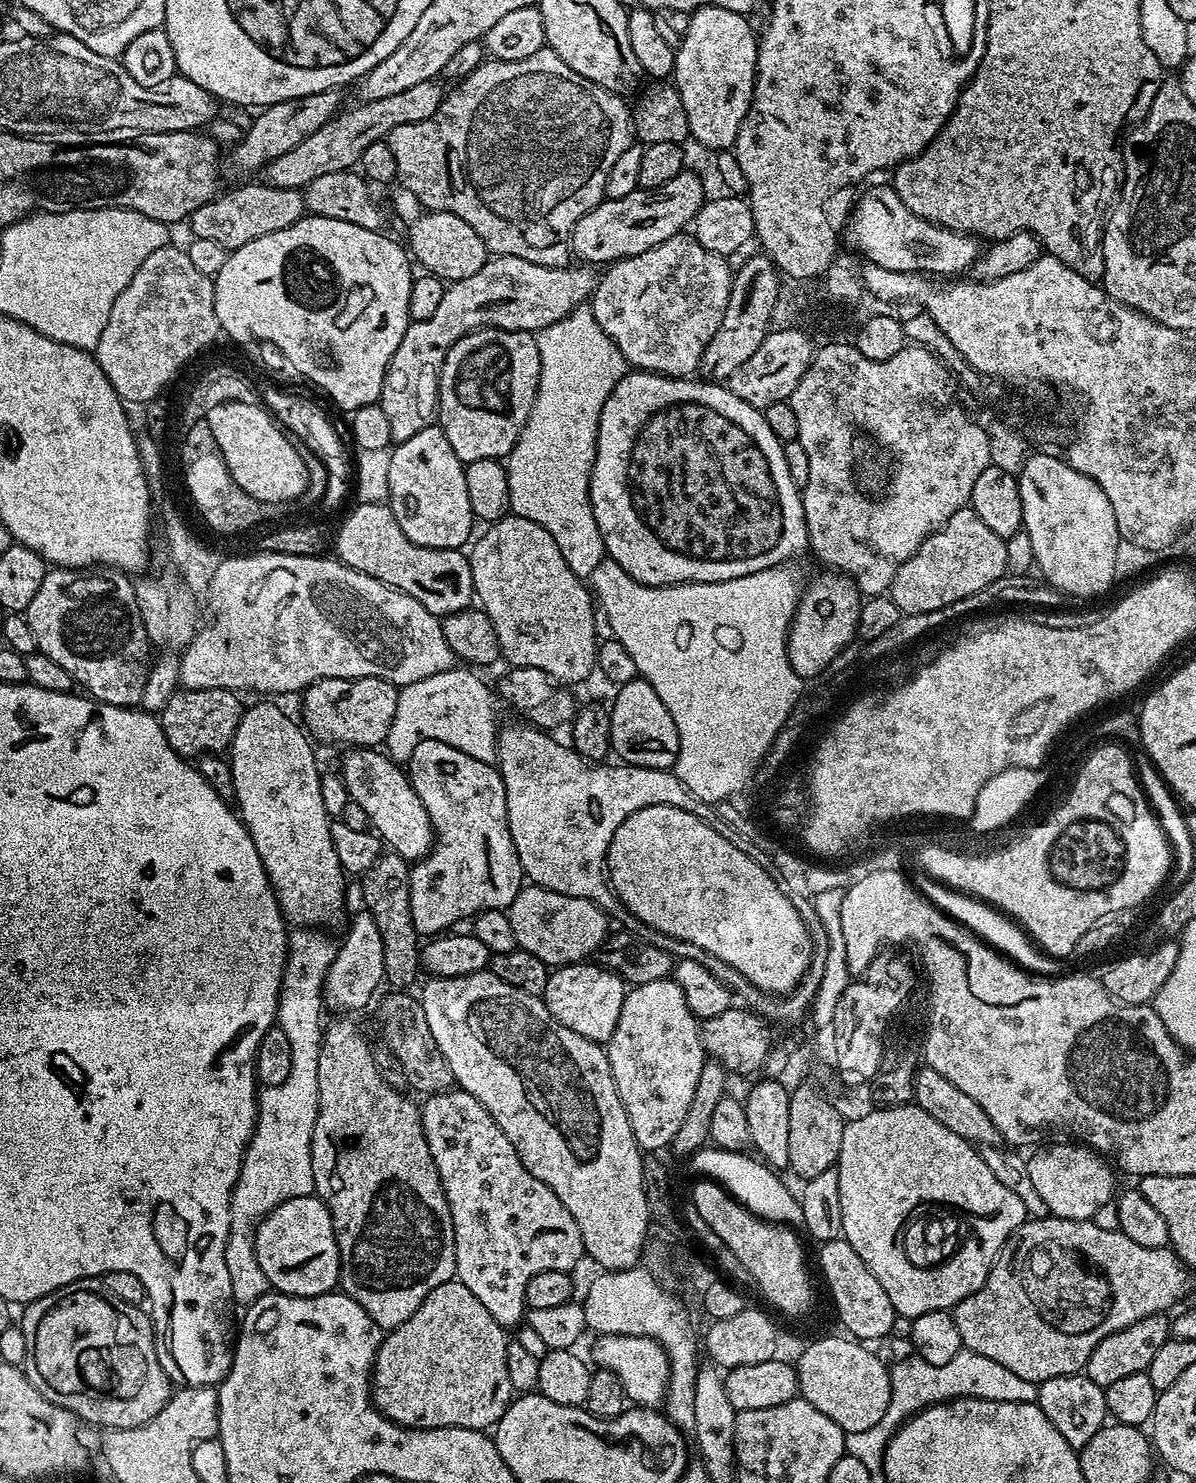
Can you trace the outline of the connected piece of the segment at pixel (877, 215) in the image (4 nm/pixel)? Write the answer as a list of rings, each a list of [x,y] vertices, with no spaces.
[[[887,183],[884,184],[878,185],[877,188],[866,189],[857,198],[856,205],[852,208],[852,217],[849,218],[844,232],[842,228],[843,243],[845,240],[854,251],[861,252],[867,263],[877,264],[886,270],[931,274],[933,277],[944,276],[940,278],[954,278],[957,277],[954,275],[958,272],[967,273],[982,251],[981,245],[976,245],[979,244],[977,237],[967,236],[964,232],[955,232],[952,228],[943,228],[932,224],[929,220],[918,218],[918,214],[906,210],[906,202],[898,198],[896,189]]]

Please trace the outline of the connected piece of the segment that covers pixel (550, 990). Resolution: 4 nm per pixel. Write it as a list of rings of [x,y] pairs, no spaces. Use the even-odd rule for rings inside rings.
[[[599,962],[590,963],[565,964],[549,971],[542,999],[546,1010],[550,1010],[553,1018],[566,1026],[566,1030],[574,1030],[574,1034],[582,1034],[582,1038],[603,1045],[614,1034],[614,1026],[618,1026],[626,985],[621,973]]]

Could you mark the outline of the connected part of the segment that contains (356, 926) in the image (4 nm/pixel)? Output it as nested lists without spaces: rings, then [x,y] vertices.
[[[367,910],[352,920],[348,928],[348,937],[339,941],[336,957],[324,979],[322,1000],[325,1005],[337,1008],[337,1013],[352,1014],[355,1008],[364,1008],[372,1000],[372,995],[385,983],[384,963],[382,962],[382,934],[374,926],[374,918]]]

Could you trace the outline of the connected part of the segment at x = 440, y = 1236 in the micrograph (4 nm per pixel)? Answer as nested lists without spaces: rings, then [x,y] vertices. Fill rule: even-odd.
[[[336,1018],[332,1025],[324,1028],[324,1041],[320,1044],[318,1054],[318,1122],[314,1122],[312,1135],[312,1158],[314,1170],[315,1195],[320,1197],[330,1210],[330,1218],[334,1222],[334,1234],[340,1251],[340,1283],[339,1291],[354,1298],[381,1330],[391,1330],[402,1326],[418,1306],[434,1290],[434,1286],[442,1286],[456,1274],[456,1251],[454,1250],[454,1222],[450,1218],[450,1202],[446,1202],[446,1194],[442,1190],[442,1178],[438,1178],[438,1166],[434,1166],[434,1158],[430,1154],[430,1146],[426,1146],[426,1134],[422,1130],[420,1108],[411,1100],[411,1095],[403,1096],[386,1077],[380,1073],[372,1052],[368,1049],[368,1040],[360,1033],[358,1025],[352,1018]]]

